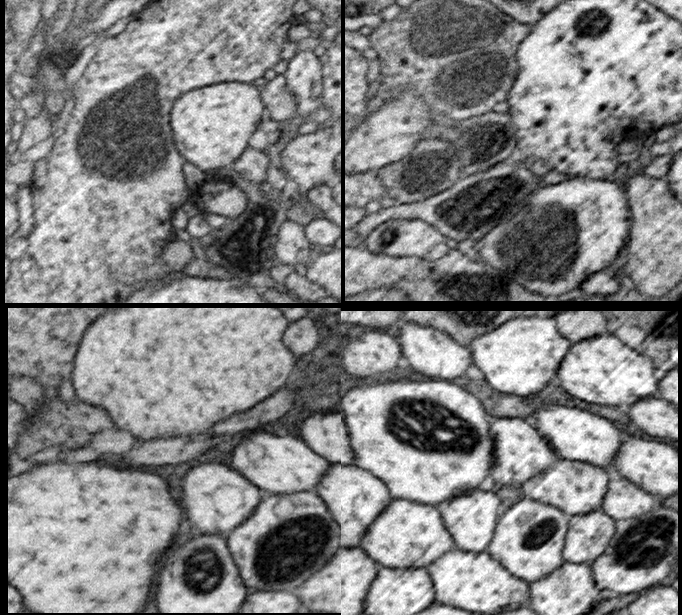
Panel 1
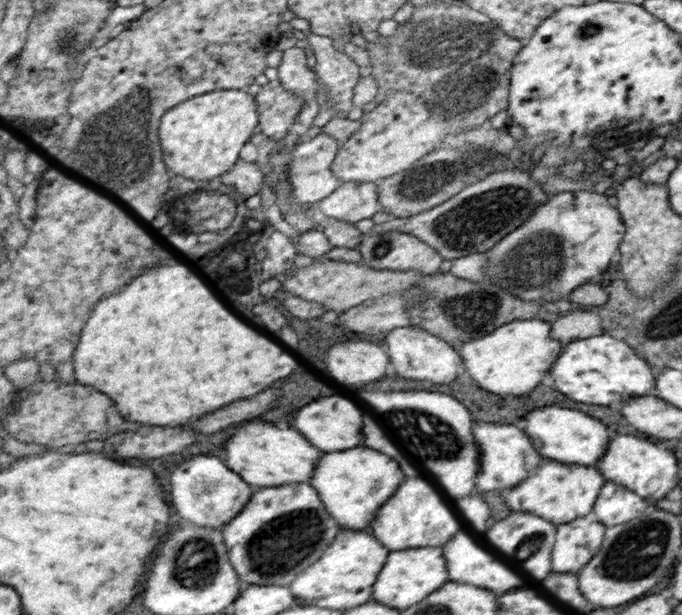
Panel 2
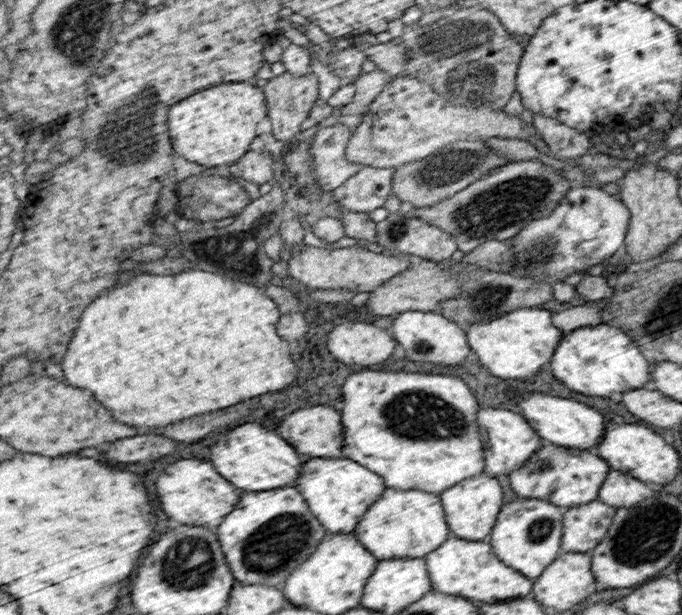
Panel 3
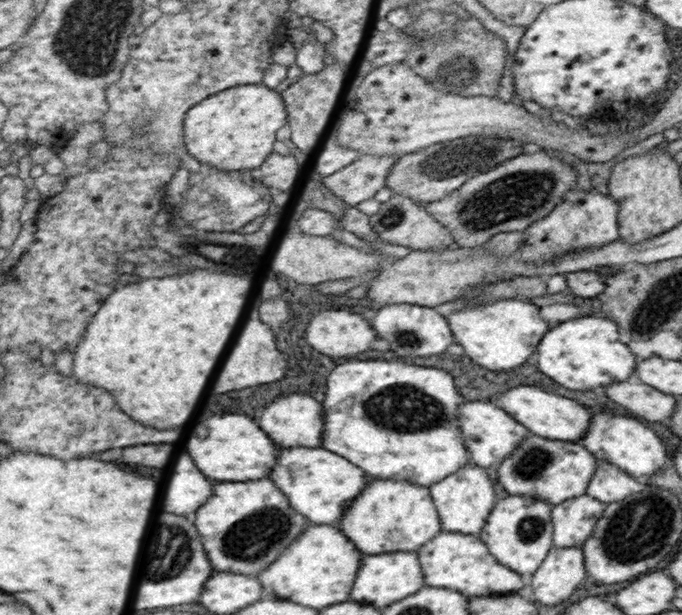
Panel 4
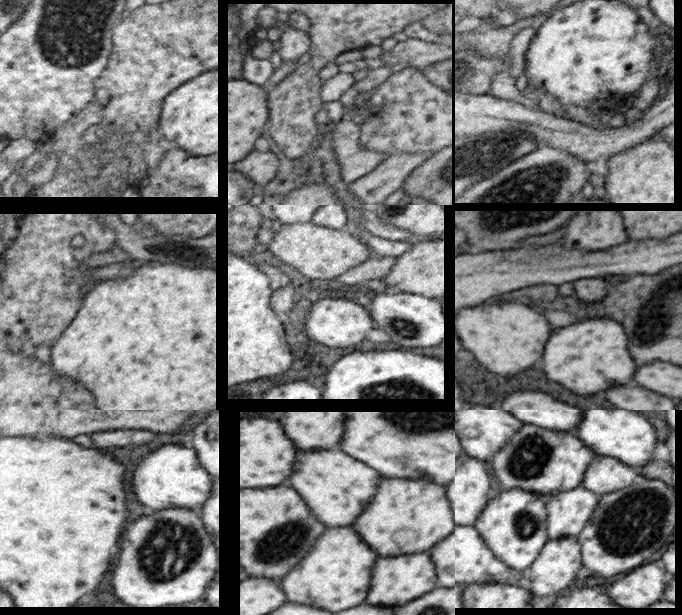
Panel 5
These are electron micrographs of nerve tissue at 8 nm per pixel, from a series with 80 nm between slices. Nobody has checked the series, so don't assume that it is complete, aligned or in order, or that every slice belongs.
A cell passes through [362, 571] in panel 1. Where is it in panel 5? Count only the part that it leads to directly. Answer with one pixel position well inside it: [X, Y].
[338, 575]

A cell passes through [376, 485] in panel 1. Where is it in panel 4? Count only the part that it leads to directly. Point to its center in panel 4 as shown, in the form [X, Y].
[320, 483]

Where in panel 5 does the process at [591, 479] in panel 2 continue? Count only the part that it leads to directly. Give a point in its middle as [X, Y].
[550, 463]

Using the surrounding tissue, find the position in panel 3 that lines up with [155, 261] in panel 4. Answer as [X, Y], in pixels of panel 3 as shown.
[141, 256]

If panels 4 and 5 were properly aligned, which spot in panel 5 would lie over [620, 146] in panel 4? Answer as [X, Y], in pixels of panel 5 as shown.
[619, 146]

